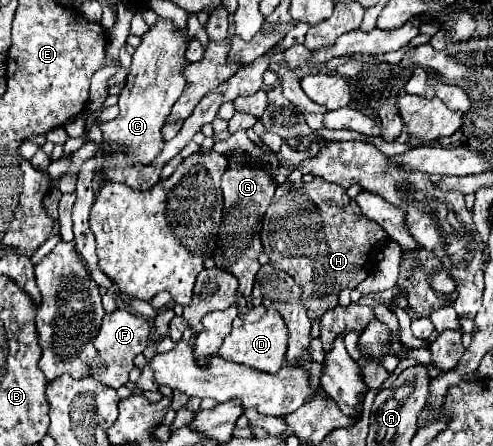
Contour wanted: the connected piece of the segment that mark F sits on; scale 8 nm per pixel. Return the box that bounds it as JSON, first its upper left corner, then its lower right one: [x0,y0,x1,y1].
[89,311,151,389]

